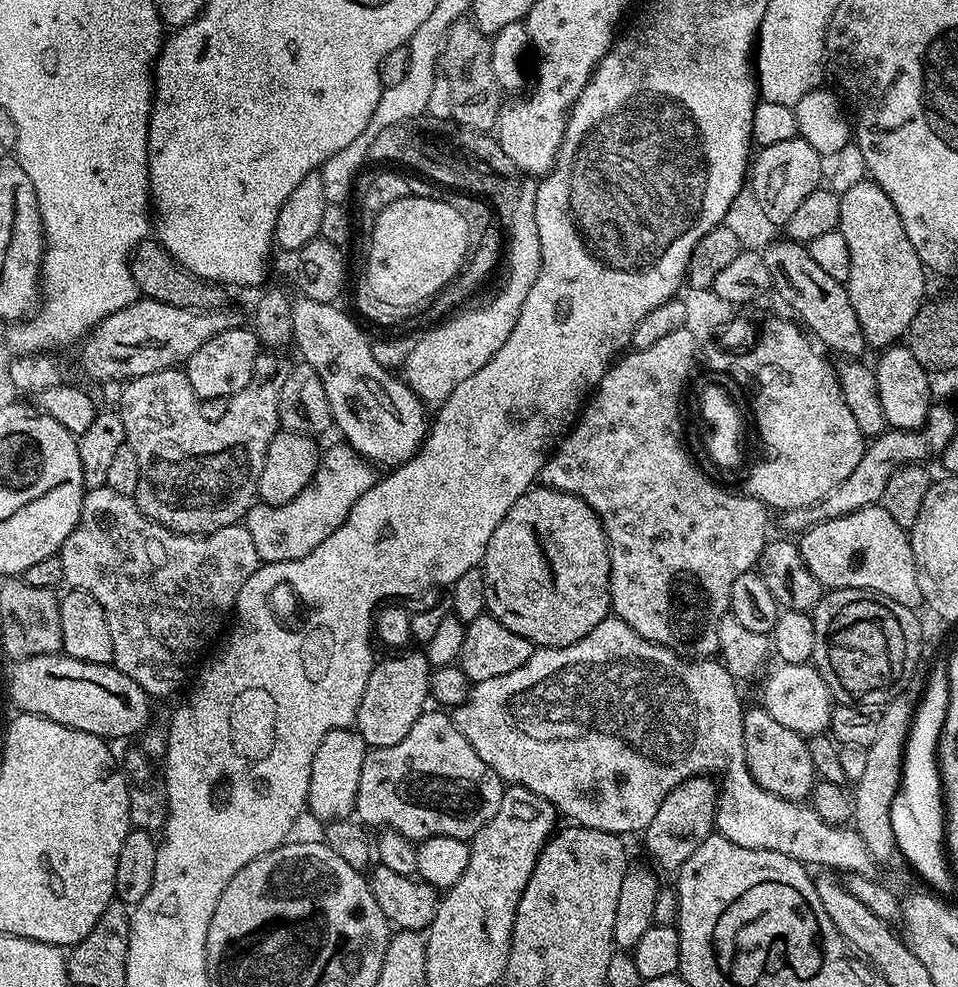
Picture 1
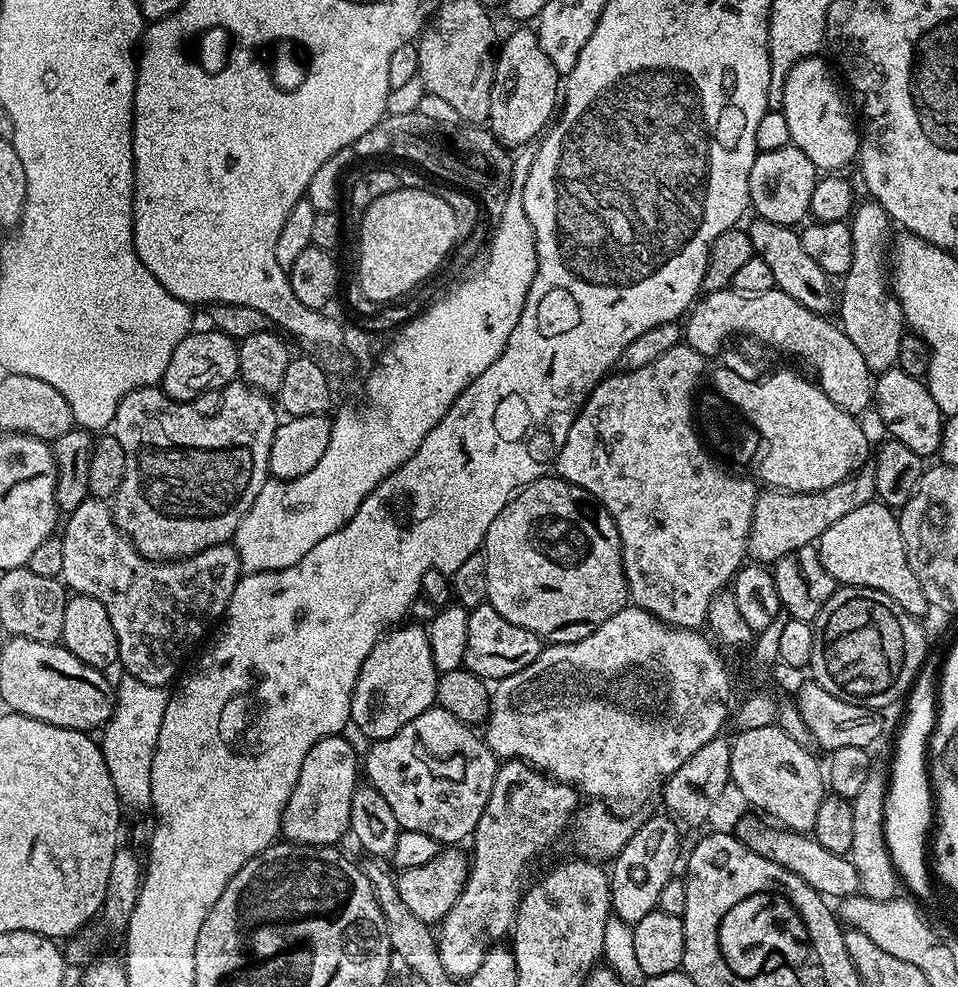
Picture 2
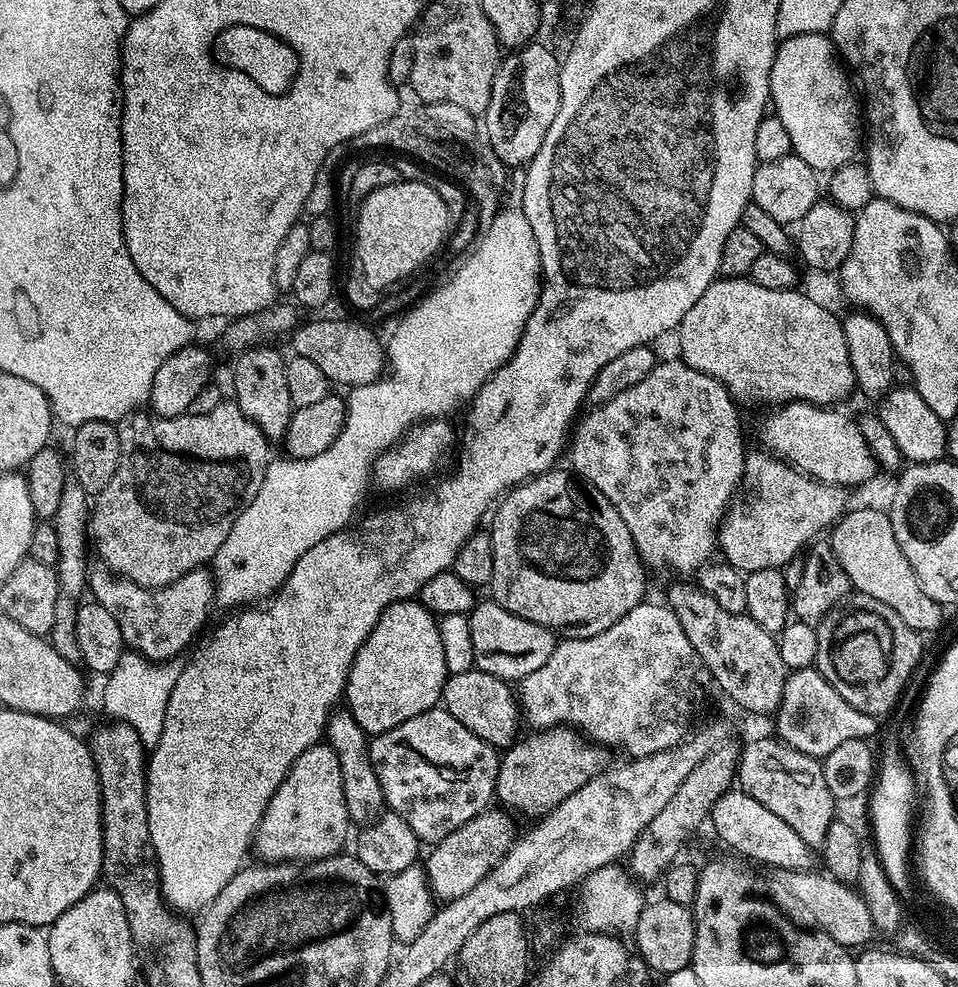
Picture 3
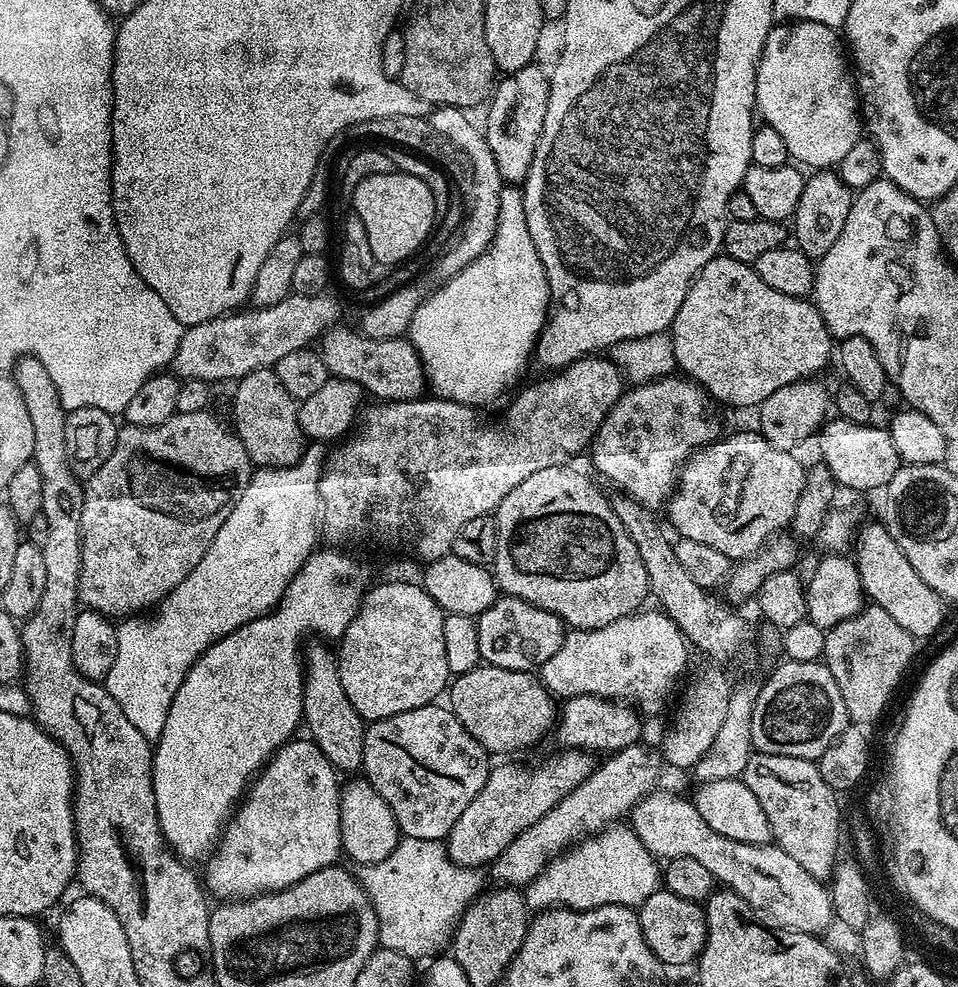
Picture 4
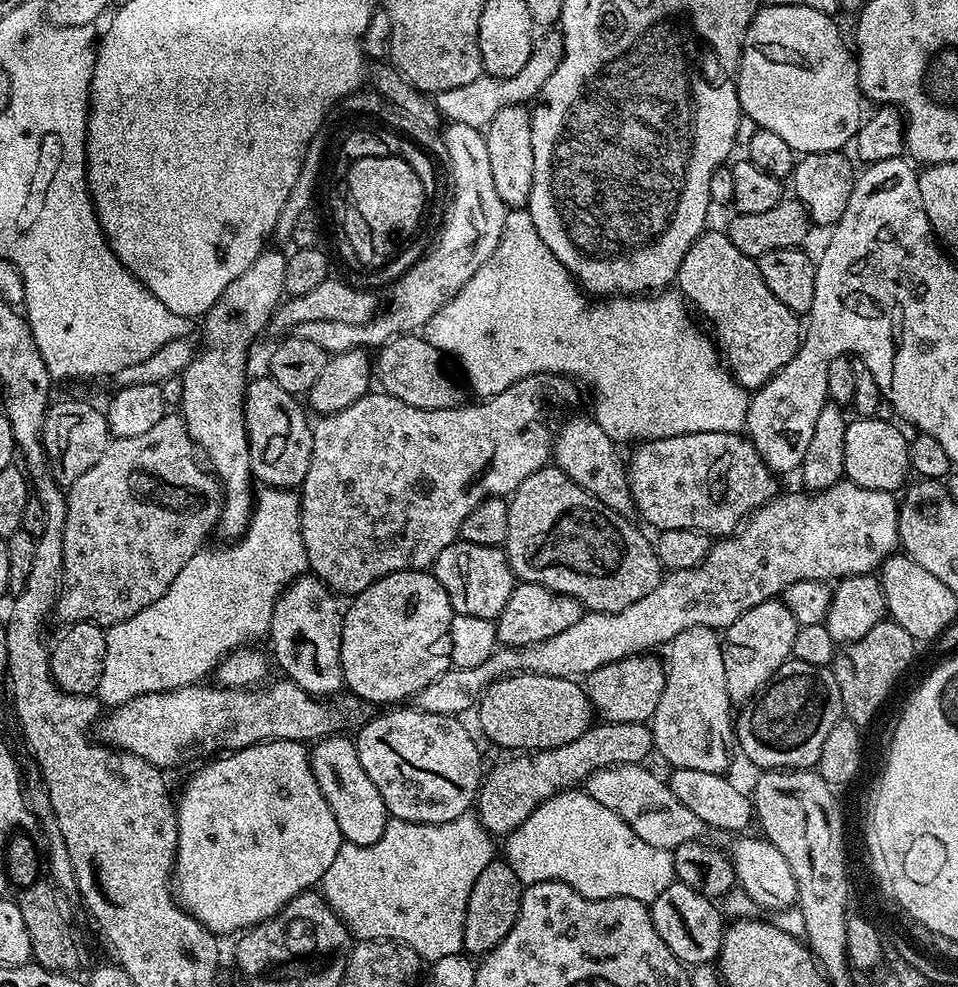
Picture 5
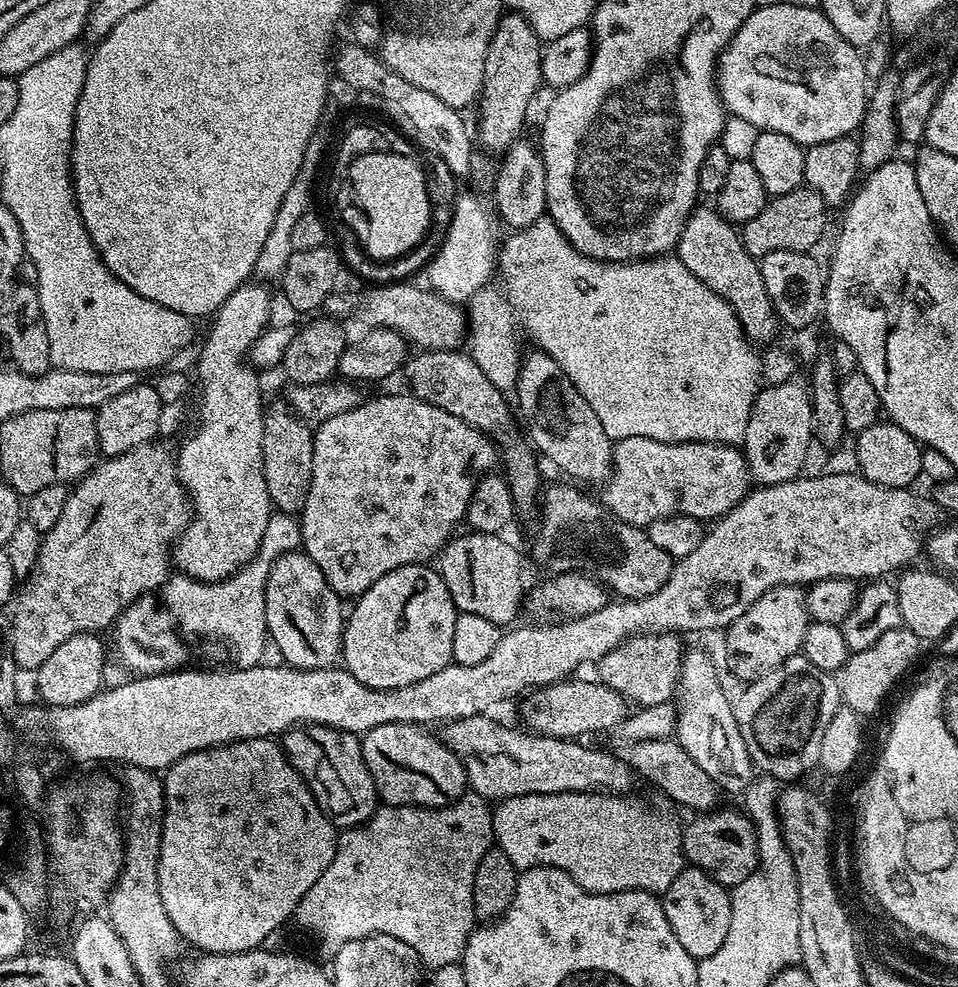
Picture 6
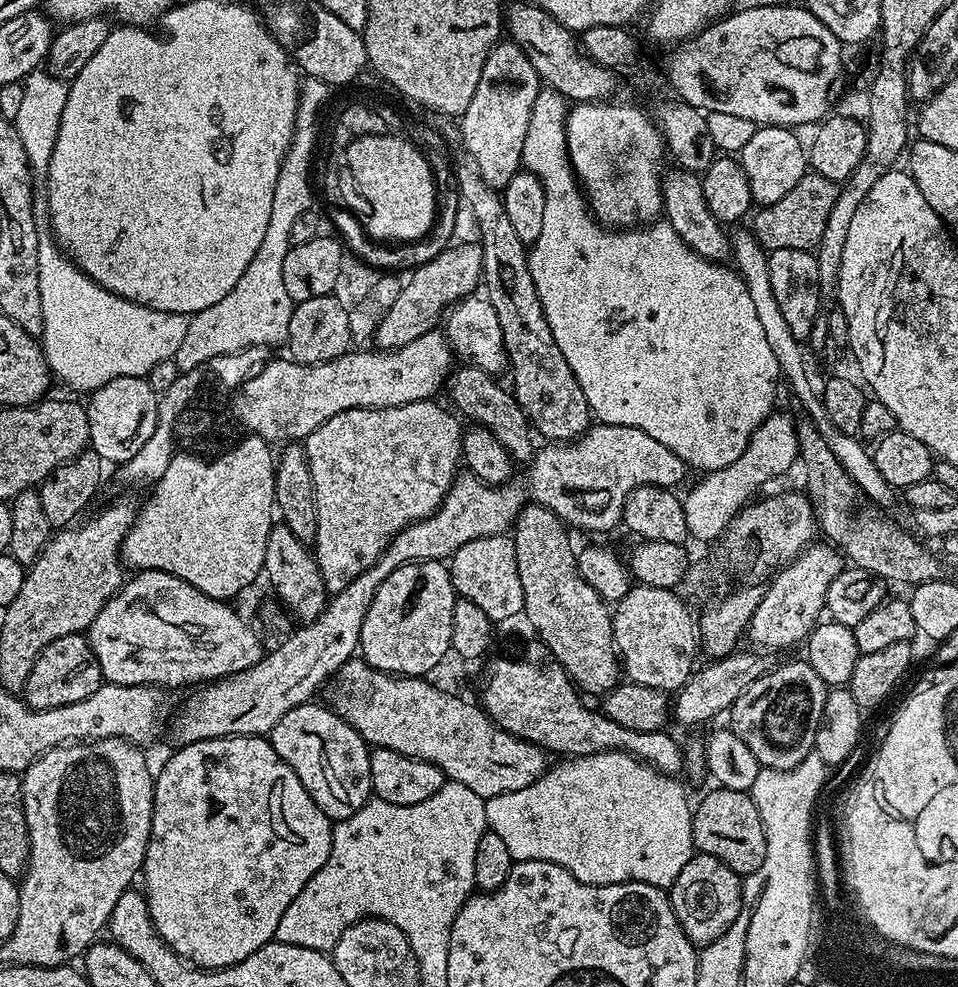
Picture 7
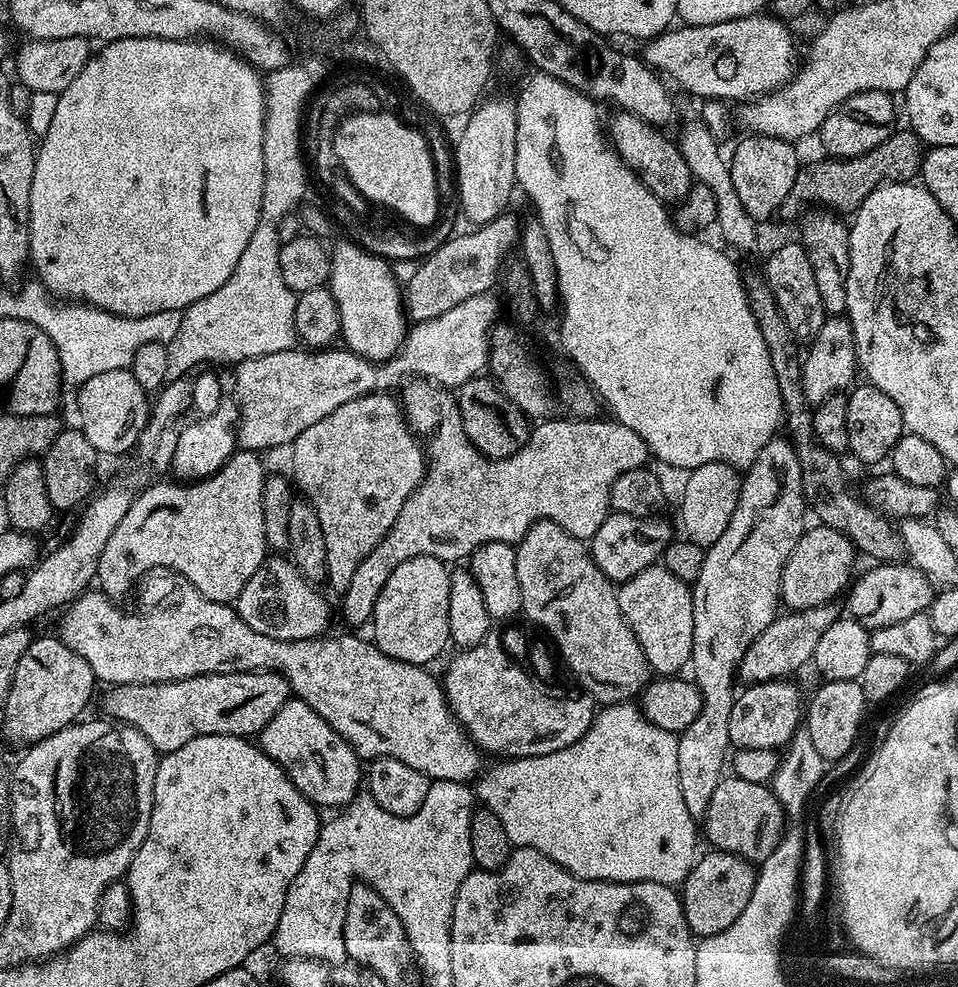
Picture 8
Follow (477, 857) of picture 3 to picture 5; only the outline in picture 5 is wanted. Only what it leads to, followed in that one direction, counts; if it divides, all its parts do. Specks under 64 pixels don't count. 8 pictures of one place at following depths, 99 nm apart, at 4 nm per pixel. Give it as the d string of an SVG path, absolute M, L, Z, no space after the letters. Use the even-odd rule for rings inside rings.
M593 723L591 728L574 738L574 742L566 742L557 748L536 750L531 754L512 754L509 760L489 767L476 797L475 815L479 816L481 826L493 837L507 837L551 796L583 785L588 777L603 768L611 768L613 764L647 761L647 756L652 756L653 752L652 730L647 723Z

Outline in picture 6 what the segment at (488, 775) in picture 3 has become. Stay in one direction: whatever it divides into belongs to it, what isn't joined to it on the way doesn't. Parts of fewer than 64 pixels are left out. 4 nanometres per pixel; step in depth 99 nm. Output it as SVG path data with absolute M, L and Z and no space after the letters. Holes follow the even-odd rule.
M390 722L386 726L374 726L374 730L363 733L360 740L362 758L366 762L366 770L370 770L377 797L385 805L410 804L417 808L444 808L464 795L468 788L468 775L458 754L450 751L439 735L431 736L428 732L431 731L419 724Z

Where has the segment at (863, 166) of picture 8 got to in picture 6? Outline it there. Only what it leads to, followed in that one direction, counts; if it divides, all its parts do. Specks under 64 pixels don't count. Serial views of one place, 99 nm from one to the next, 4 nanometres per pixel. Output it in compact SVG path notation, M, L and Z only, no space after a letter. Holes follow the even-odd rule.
M801 186L790 190L790 194L771 197L766 207L739 229L740 240L748 253L757 258L774 250L811 253L812 247L824 236L824 227L828 224L827 211L829 212L829 209L822 194L818 194L813 188Z

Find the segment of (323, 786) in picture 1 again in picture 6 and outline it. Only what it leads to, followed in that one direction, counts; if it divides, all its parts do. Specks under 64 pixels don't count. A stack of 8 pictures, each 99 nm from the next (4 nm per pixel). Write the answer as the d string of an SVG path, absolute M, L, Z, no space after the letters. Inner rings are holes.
M265 738L262 740L235 740L230 745L221 746L219 748L203 748L197 752L191 752L183 756L178 762L174 762L172 767L163 773L164 781L164 825L162 826L162 834L160 835L160 853L158 854L158 894L162 894L162 906L166 906L166 914L170 918L170 922L174 922L174 930L178 930L181 941L185 945L193 944L193 949L199 950L201 953L206 952L249 952L252 948L259 948L265 943L267 936L272 936L284 923L291 921L296 915L296 907L298 902L302 902L302 898L306 894L306 890L310 890L310 886L314 886L314 882L318 882L318 878L322 878L322 870L326 870L326 866L330 866L330 862L334 858L334 850L338 839L337 829L334 827L330 817L323 812L316 804L316 799L312 797L304 779L296 772L295 766L288 761L288 755L285 754L283 747L275 739Z

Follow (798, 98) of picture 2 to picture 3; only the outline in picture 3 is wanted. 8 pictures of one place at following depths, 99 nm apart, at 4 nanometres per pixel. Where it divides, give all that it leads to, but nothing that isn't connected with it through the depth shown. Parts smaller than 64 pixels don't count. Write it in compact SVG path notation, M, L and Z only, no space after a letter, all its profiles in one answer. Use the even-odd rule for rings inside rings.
M825 33L786 36L777 43L768 78L770 104L790 134L794 155L820 174L830 174L838 166L853 163L856 151L862 148L862 108L854 88L852 93L848 85L847 75Z

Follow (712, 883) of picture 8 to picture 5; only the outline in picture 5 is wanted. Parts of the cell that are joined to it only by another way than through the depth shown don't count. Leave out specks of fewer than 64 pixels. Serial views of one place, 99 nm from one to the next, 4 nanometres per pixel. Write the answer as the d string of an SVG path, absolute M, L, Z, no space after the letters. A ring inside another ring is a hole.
M679 882L671 883L665 883L658 898L650 904L654 930L658 930L658 938L662 938L662 942L670 946L672 953L685 966L712 964L719 957L720 943L724 940L725 917L722 912L720 917L719 910L712 905L715 903L698 890Z

